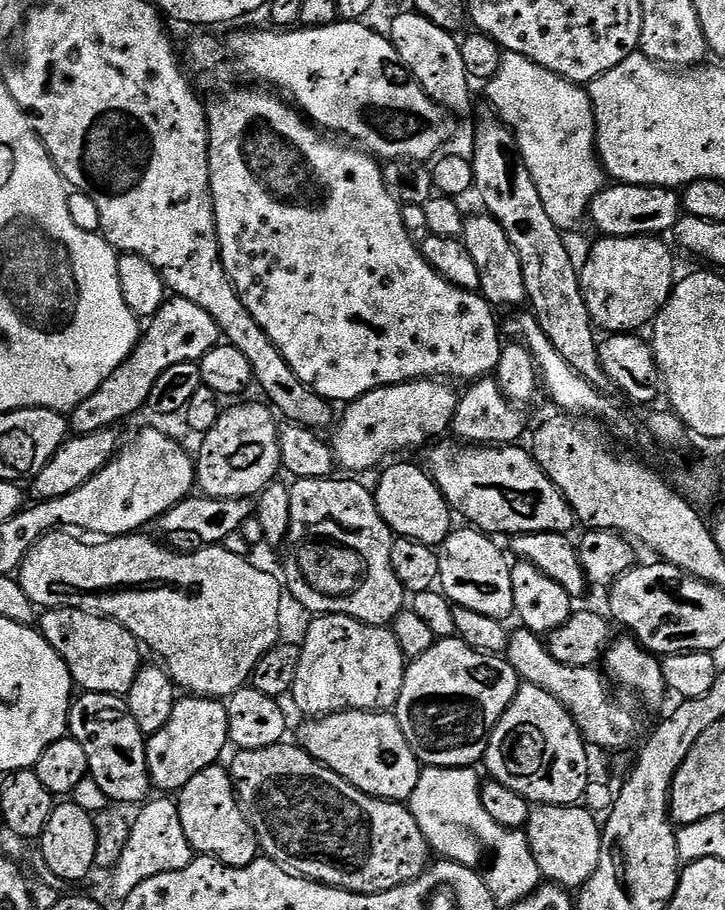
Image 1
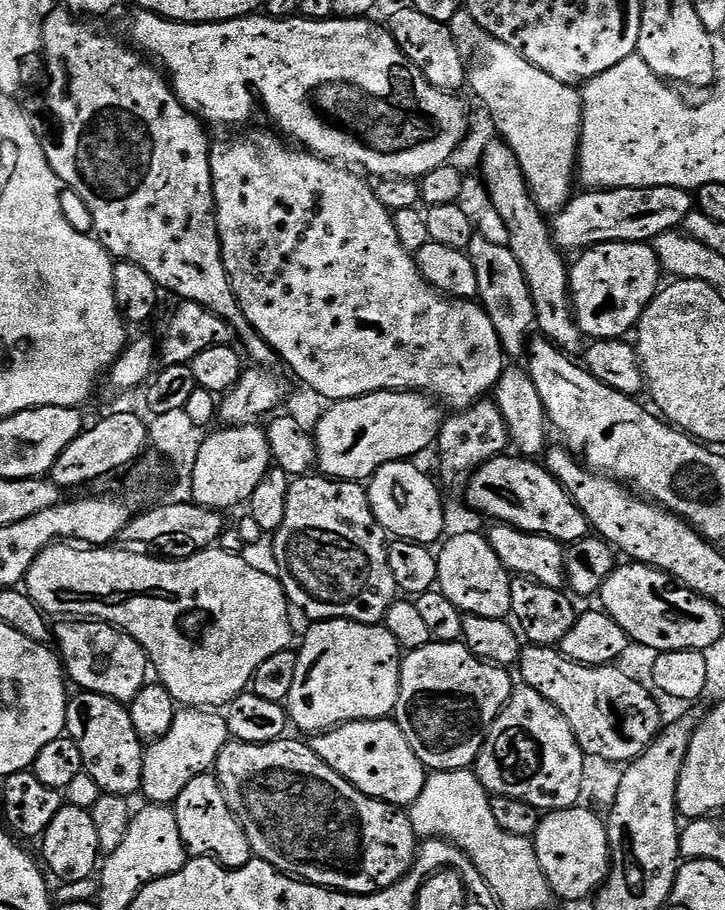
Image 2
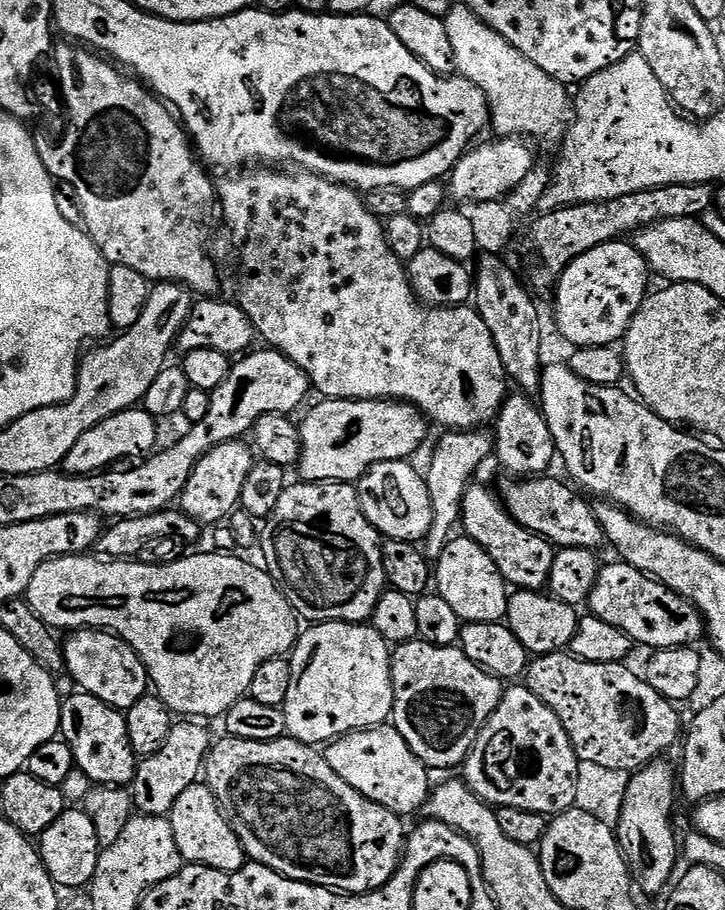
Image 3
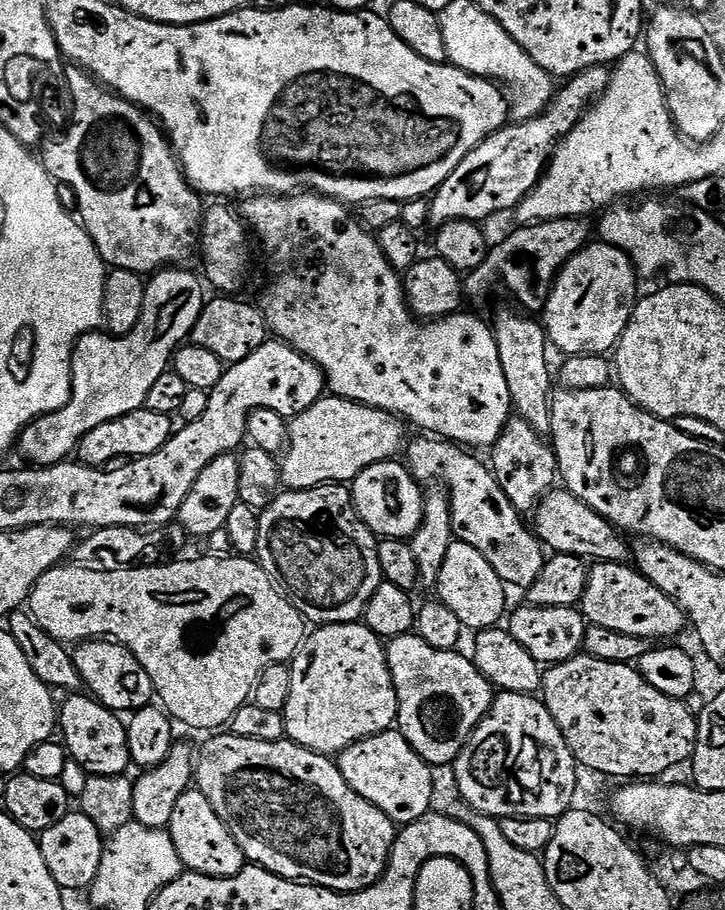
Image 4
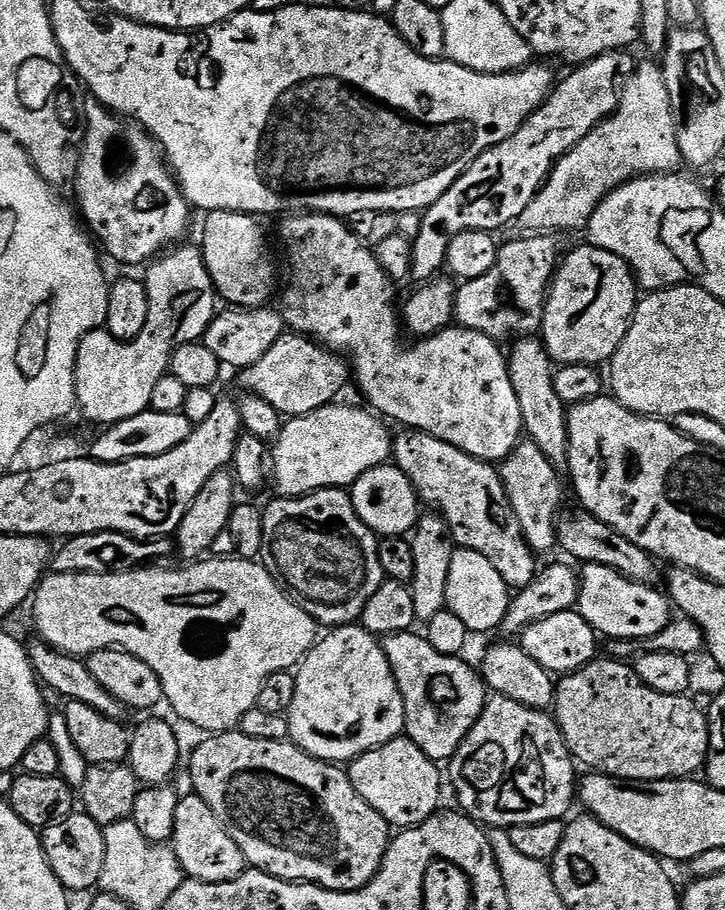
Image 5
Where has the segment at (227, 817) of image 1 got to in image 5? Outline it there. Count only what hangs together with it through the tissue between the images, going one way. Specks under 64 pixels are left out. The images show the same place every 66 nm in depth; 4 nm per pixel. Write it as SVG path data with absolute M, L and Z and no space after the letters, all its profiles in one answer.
M195 794L181 795L176 801L170 847L176 853L180 865L184 867L185 877L194 880L211 884L230 882L246 871L246 861L242 850L238 850L234 838L226 834L214 810L210 810L210 806L206 806L204 799Z

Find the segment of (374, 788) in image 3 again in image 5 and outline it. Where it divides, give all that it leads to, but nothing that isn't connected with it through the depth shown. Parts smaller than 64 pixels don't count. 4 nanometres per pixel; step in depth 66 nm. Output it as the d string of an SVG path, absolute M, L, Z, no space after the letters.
M397 738L357 756L347 765L346 771L360 797L378 810L389 825L403 830L428 820L441 807L442 772L436 768L439 768L437 761L422 754L413 740Z

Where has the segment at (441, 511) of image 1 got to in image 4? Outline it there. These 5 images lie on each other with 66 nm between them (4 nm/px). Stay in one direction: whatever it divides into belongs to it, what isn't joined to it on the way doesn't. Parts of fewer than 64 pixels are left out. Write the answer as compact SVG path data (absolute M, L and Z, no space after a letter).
M395 459L383 460L380 464L362 470L350 484L352 506L356 509L356 515L371 532L376 533L377 537L390 540L412 537L420 529L422 514L424 513L424 492L421 485L413 478L412 473L408 471L403 463L396 463Z

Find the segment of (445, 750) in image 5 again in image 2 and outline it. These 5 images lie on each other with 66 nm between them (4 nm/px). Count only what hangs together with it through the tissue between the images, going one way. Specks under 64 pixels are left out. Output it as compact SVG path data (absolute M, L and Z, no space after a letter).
M433 642L411 649L401 659L394 719L425 769L449 772L475 765L485 733L512 697L514 683L508 672L507 667L480 660L462 642Z

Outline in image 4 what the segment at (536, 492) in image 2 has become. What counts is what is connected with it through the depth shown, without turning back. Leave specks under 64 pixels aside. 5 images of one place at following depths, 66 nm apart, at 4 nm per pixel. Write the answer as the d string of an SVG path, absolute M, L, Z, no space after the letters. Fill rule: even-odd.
M553 490L547 492L535 510L534 531L545 549L562 556L579 556L585 562L605 564L628 564L630 544L618 531L616 525L602 518L586 502L582 502L573 492ZM560 491L560 492L559 492ZM624 539L624 540L623 540Z

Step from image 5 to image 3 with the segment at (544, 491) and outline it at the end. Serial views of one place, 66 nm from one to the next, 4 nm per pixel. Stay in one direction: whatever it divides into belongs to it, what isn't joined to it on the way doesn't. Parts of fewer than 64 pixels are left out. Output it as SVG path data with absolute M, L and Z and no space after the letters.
M519 390L505 395L504 405L494 421L494 456L500 459L508 474L516 478L535 478L547 473L552 459L557 459L556 443L550 434L544 409L531 395Z

